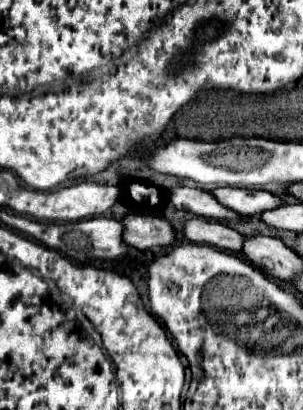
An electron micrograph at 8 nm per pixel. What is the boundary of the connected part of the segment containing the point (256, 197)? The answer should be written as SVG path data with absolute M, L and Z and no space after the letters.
M234 186L216 188L212 190L212 196L220 204L226 204L226 208L238 212L240 216L254 216L282 204L282 200L278 196L272 196L270 192L246 190L246 188L234 188Z

